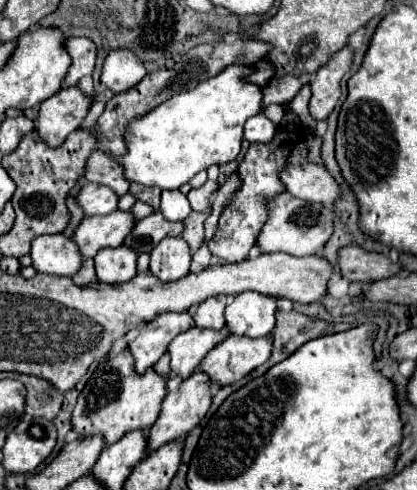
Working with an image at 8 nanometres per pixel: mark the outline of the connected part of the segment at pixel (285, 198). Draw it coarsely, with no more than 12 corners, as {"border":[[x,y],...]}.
{"border":[[287,192],[267,200],[261,252],[317,254],[333,212]]}

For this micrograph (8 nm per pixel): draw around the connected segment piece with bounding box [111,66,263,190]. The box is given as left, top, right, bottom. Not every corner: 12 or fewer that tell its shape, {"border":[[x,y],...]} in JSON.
{"border":[[227,66],[125,130],[127,182],[177,190],[237,158],[261,112]]}

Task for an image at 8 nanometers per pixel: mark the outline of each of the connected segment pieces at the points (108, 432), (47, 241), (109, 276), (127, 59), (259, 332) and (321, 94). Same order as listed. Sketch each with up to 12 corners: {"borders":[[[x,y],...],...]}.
{"borders":[[[125,350],[97,366],[71,416],[113,444],[149,430],[167,378],[135,374]],[[43,234],[31,242],[37,272],[73,276],[81,254],[71,238]],[[127,246],[99,250],[99,282],[119,284],[137,274]],[[121,48],[105,58],[101,84],[121,94],[139,84],[143,62]],[[243,292],[229,300],[231,334],[261,338],[275,328],[275,298]],[[345,46],[315,72],[309,112],[325,120],[341,96],[339,80],[353,62]]]}

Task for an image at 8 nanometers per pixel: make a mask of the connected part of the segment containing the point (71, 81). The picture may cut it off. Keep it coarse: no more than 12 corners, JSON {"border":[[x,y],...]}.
{"border":[[69,38],[73,60],[65,86],[75,86],[93,72],[97,46],[91,38]]}

